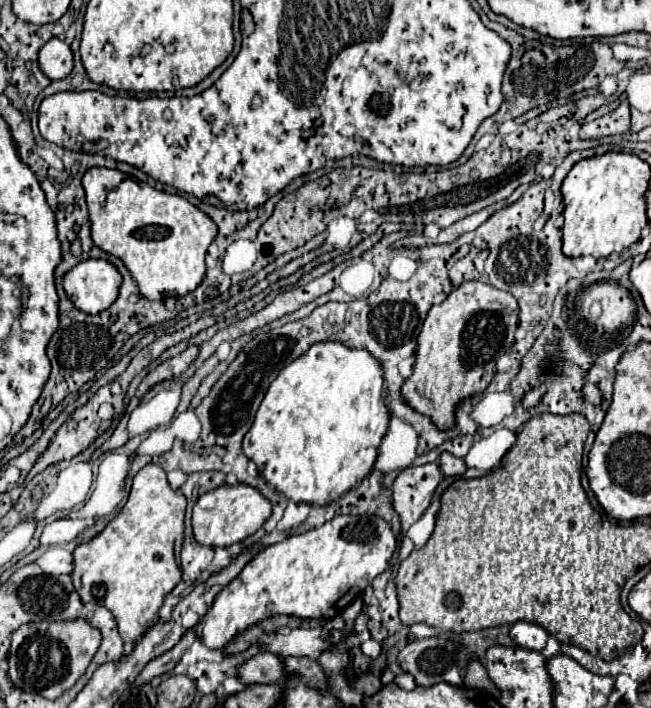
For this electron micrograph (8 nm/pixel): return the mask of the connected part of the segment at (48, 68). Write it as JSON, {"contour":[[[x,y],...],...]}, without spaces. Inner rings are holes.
{"contour":[[[51,38],[39,52],[39,68],[49,80],[67,78],[73,70],[71,48],[63,40]]]}

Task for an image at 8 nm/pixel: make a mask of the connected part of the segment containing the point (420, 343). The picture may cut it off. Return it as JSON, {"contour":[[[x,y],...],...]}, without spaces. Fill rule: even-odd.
{"contour":[[[477,280],[461,284],[441,304],[435,304],[423,322],[417,338],[415,370],[401,388],[405,402],[429,416],[441,430],[453,428],[455,404],[487,388],[497,360],[513,346],[517,326],[519,304],[511,292]]]}

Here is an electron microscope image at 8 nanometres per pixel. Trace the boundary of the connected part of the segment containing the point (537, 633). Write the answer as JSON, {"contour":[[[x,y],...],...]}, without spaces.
{"contour":[[[515,622],[511,628],[511,638],[527,650],[535,650],[541,652],[549,640],[549,632],[545,632],[545,628],[541,628],[539,624],[531,624],[531,622]]]}

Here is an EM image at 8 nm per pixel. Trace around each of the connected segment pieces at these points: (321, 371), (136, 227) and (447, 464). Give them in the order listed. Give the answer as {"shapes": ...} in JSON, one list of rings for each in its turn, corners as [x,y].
{"shapes":[[[[333,340],[333,342],[317,342],[305,354],[301,354],[297,360],[287,364],[277,374],[277,378],[269,384],[267,394],[265,394],[265,398],[263,398],[257,414],[255,414],[253,426],[249,428],[249,432],[243,438],[243,452],[245,452],[245,456],[249,460],[253,460],[257,464],[259,472],[279,492],[283,492],[289,500],[293,500],[293,502],[309,502],[309,504],[327,504],[327,500],[329,502],[337,500],[343,492],[351,490],[361,478],[365,478],[373,470],[373,464],[377,460],[377,448],[379,448],[387,428],[389,428],[389,410],[387,410],[387,406],[383,402],[383,368],[381,368],[381,362],[375,356],[371,356],[369,352],[365,352],[363,348],[361,350],[349,348],[349,346],[345,346],[343,342],[337,342],[337,340]]],[[[89,168],[83,176],[85,200],[89,208],[91,240],[107,254],[119,258],[133,280],[139,286],[141,296],[147,300],[163,300],[165,296],[185,296],[193,292],[205,276],[205,254],[213,238],[217,236],[215,222],[203,214],[197,206],[189,204],[187,198],[159,192],[145,182],[135,182],[127,174],[109,168]]],[[[443,452],[443,454],[441,454],[441,458],[439,458],[439,468],[441,468],[441,472],[443,472],[445,476],[463,476],[465,470],[467,470],[465,462],[463,462],[461,458],[453,456],[451,452]]]]}

